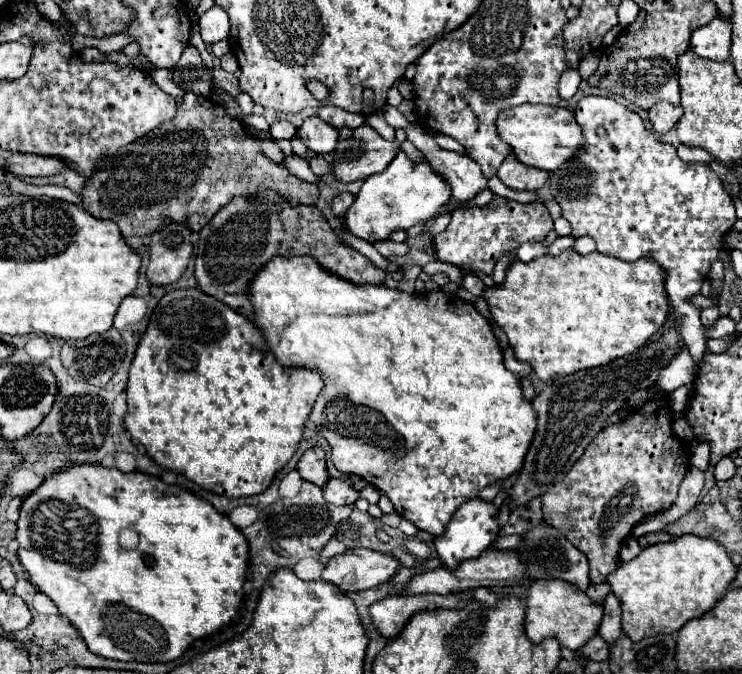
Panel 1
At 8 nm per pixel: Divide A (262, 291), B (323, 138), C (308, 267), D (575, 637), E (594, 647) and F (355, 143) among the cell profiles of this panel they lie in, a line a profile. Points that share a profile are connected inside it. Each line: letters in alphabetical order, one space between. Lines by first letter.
A C
B
D
E
F

